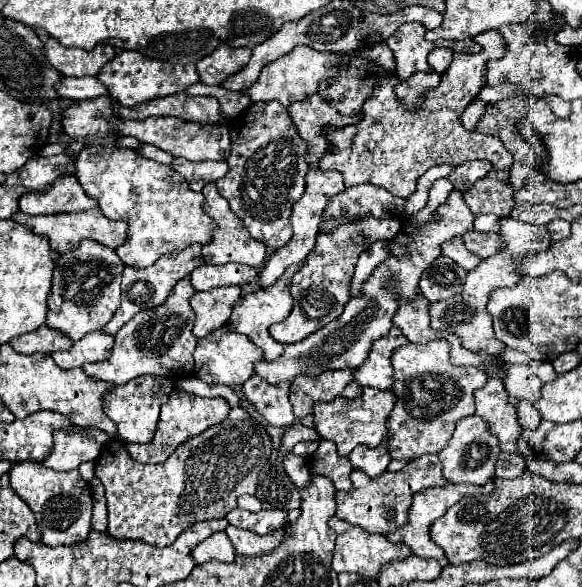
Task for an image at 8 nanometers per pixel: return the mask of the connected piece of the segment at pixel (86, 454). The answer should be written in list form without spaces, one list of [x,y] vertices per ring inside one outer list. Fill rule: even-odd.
[[[55,430],[53,432],[53,450],[47,458],[41,460],[41,466],[58,472],[75,470],[81,462],[95,460],[101,446],[85,430]]]

